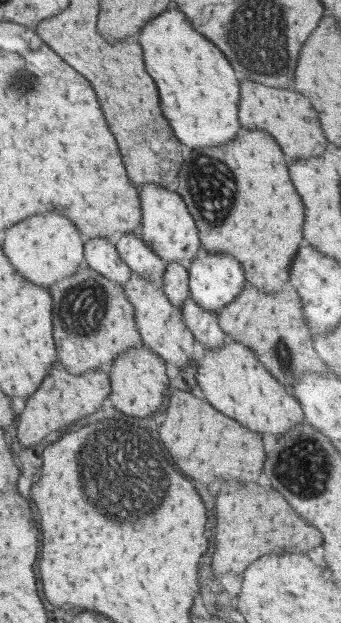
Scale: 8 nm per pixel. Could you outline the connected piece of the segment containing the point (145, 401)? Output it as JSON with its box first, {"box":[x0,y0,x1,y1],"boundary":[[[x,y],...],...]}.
{"box":[105,345,170,417],"boundary":[[[144,345],[123,351],[114,359],[113,364],[105,369],[111,381],[109,398],[113,403],[112,409],[118,409],[126,415],[148,417],[150,413],[158,413],[166,395],[170,394],[168,391],[168,365],[164,363],[164,359],[157,357],[151,349]]]}

